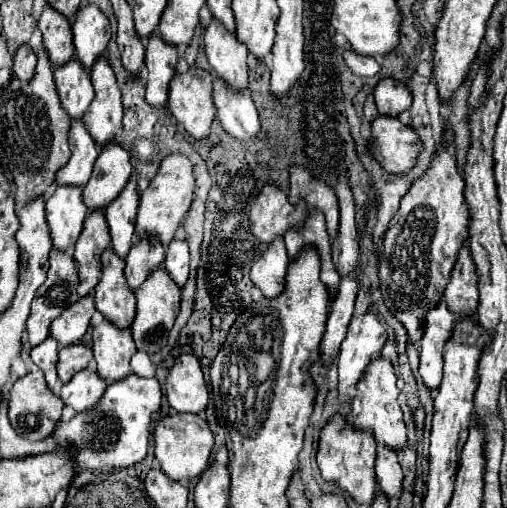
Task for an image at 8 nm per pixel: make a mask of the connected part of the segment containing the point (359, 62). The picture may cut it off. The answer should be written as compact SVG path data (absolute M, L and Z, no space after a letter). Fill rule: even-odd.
M344 51L344 63L358 77L374 77L380 71L380 63L374 57L364 57L354 51Z

